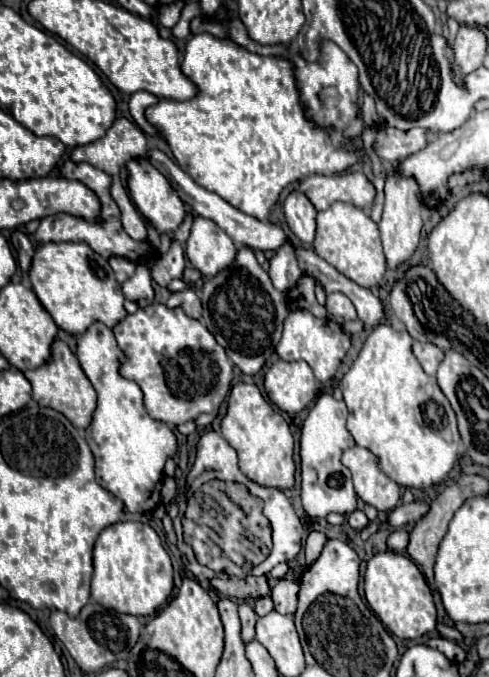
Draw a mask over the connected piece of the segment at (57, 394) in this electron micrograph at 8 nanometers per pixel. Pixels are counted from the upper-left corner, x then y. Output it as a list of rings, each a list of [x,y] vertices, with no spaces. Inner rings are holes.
[[[54,339],[52,349],[50,349],[50,359],[44,365],[26,371],[24,375],[32,383],[32,399],[38,405],[60,411],[78,429],[88,427],[90,415],[96,407],[96,391],[92,389],[88,377],[84,375],[80,363],[78,363],[78,359],[72,355],[72,351],[68,349],[68,345],[64,341]]]

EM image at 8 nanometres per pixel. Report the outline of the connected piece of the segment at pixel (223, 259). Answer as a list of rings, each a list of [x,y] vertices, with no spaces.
[[[200,215],[194,217],[194,225],[186,241],[186,255],[202,275],[218,275],[218,271],[224,271],[234,263],[236,253],[238,249],[234,241],[214,221]]]

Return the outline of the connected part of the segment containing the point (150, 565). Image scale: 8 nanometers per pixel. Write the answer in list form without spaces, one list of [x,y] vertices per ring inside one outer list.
[[[118,521],[102,529],[94,545],[92,599],[108,609],[130,615],[154,615],[172,593],[172,561],[158,533],[140,521]]]

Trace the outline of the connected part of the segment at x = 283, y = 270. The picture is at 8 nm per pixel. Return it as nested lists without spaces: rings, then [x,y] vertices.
[[[292,241],[286,243],[284,247],[280,247],[274,255],[274,259],[270,261],[270,279],[274,283],[274,287],[280,291],[280,293],[288,293],[290,289],[294,289],[294,285],[298,283],[298,279],[302,277],[302,271],[296,263],[296,257],[294,257],[294,247],[292,247]]]

